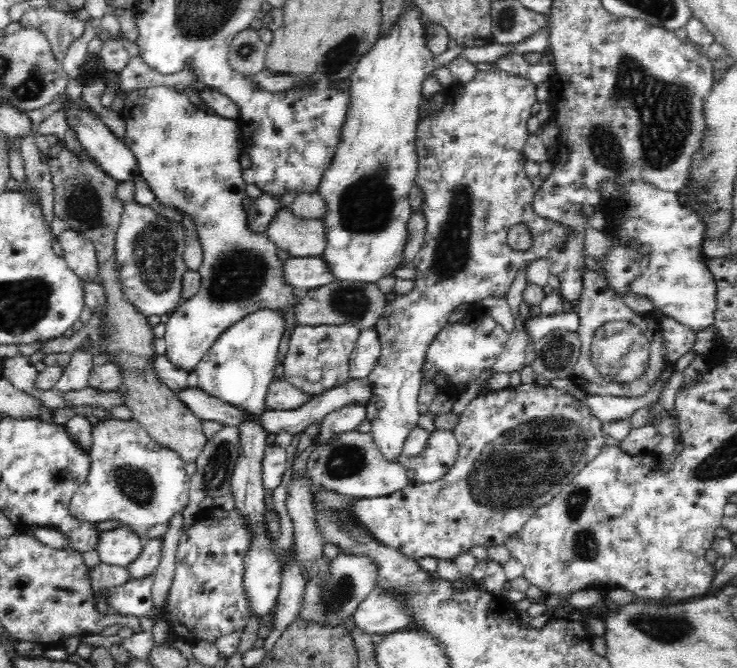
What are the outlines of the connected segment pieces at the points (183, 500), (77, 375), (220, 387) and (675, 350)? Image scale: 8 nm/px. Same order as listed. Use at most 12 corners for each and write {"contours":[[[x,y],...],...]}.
{"contours":[[[138,422],[92,426],[75,521],[130,531],[189,503],[176,451]],[[71,352],[54,389],[64,394],[89,387],[94,355]],[[260,309],[198,362],[198,388],[260,417],[284,313]],[[661,316],[660,333],[668,363],[690,351],[696,333]]]}

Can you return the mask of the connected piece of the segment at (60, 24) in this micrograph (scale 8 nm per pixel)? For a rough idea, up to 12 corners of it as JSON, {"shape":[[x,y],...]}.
{"shape":[[26,5],[23,28],[38,29],[62,64],[68,47],[86,30],[49,6]]}

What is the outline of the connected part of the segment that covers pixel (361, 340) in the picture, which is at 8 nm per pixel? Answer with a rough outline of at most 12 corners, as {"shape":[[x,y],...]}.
{"shape":[[361,330],[350,355],[349,379],[366,379],[380,353],[378,331]]}

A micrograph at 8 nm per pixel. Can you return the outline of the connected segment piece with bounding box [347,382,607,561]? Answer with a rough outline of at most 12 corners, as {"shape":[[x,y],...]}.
{"shape":[[520,384],[459,415],[436,482],[355,499],[408,558],[504,544],[605,446],[585,400]]}

